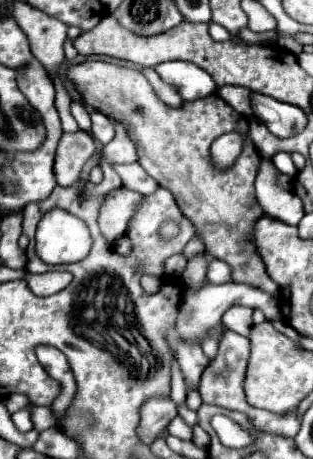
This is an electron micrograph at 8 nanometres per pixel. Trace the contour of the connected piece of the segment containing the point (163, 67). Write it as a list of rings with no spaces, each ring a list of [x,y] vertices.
[[[167,61],[155,67],[159,77],[177,89],[183,101],[195,101],[215,91],[215,81],[203,69],[187,61]]]

